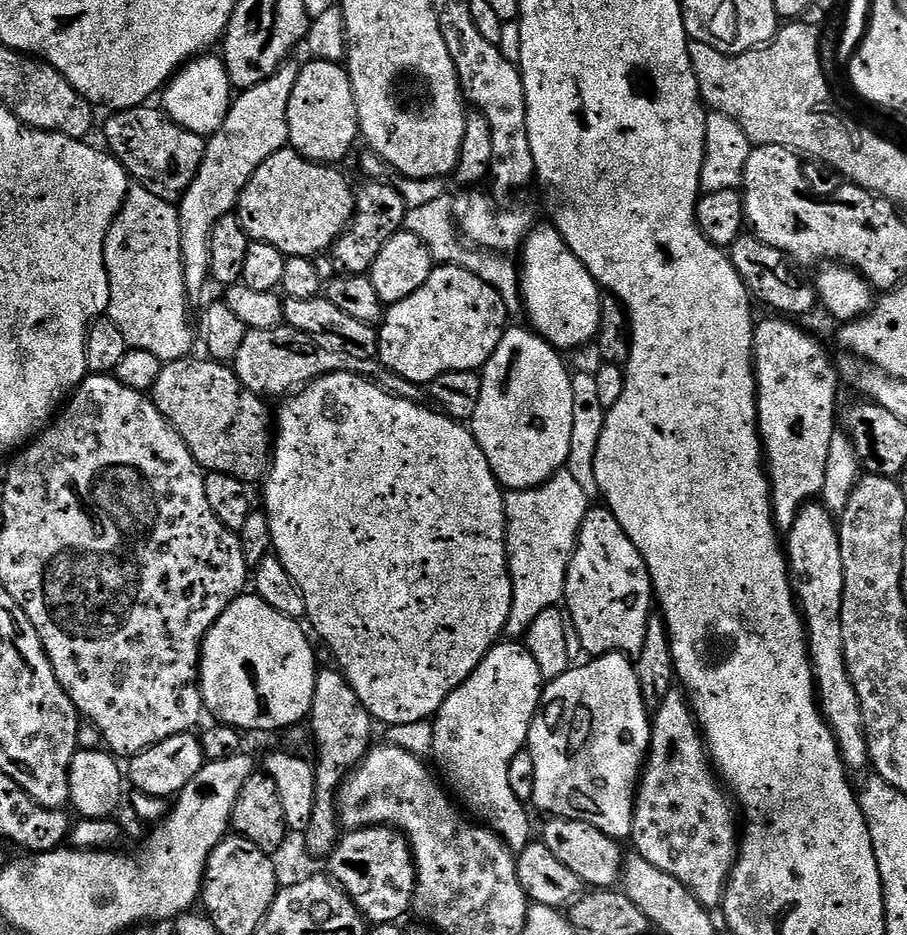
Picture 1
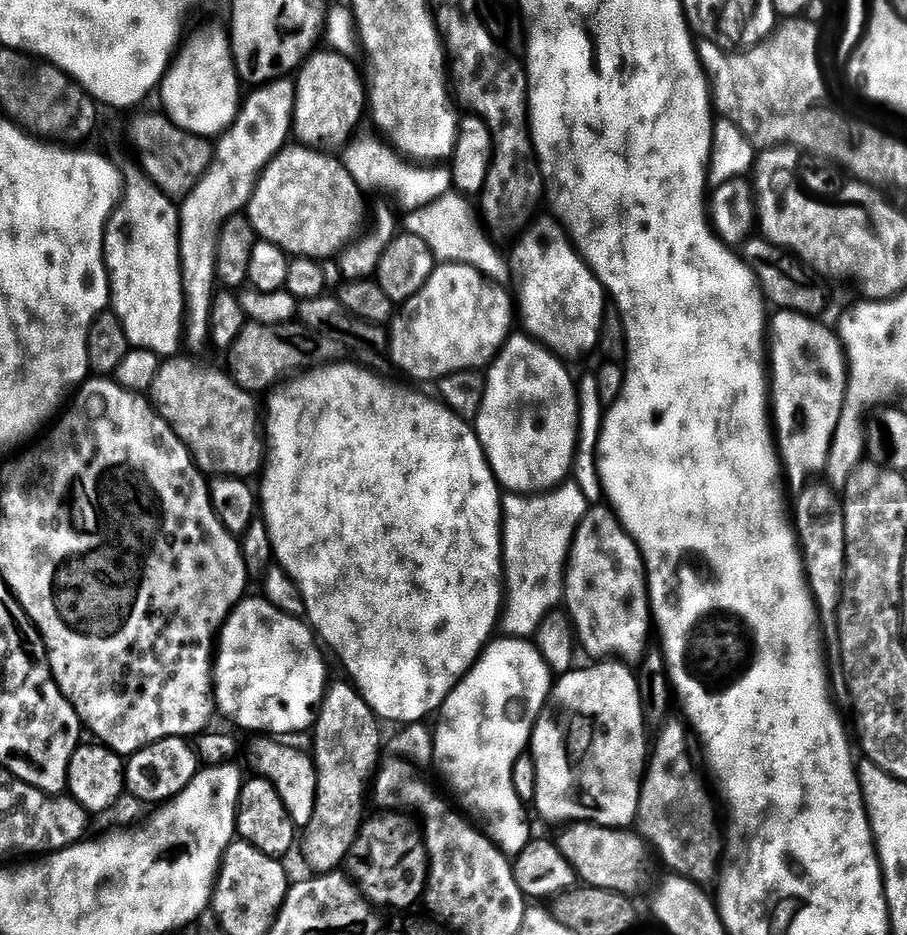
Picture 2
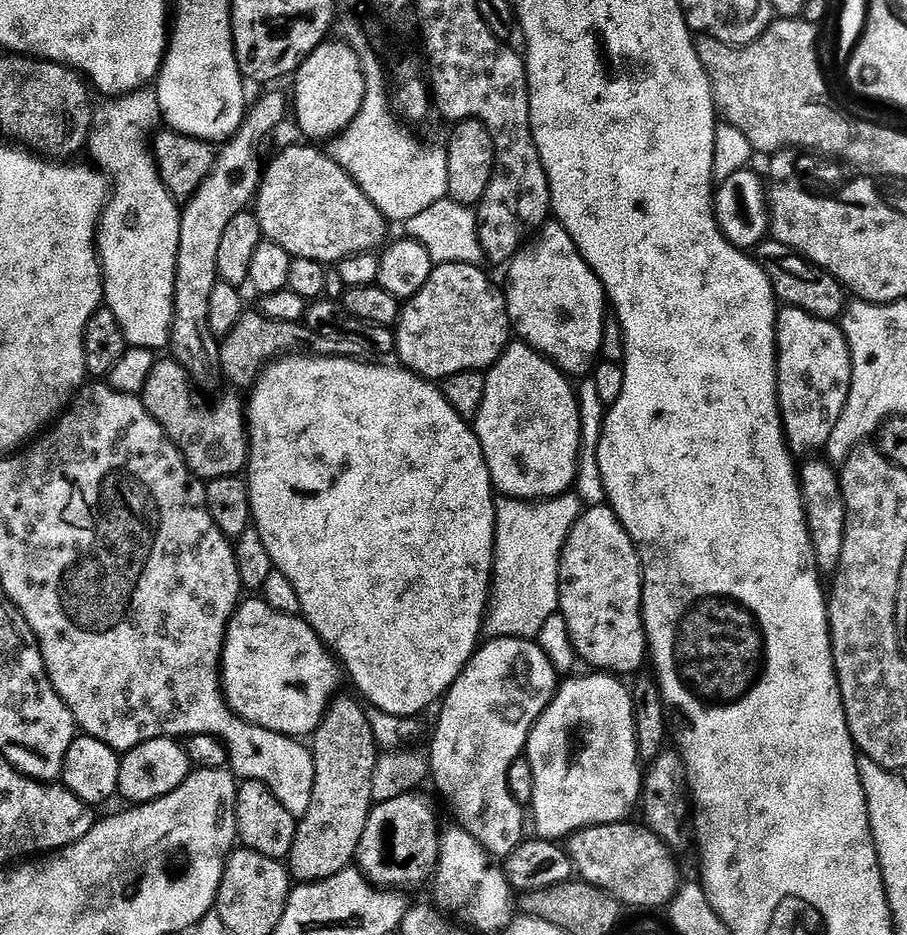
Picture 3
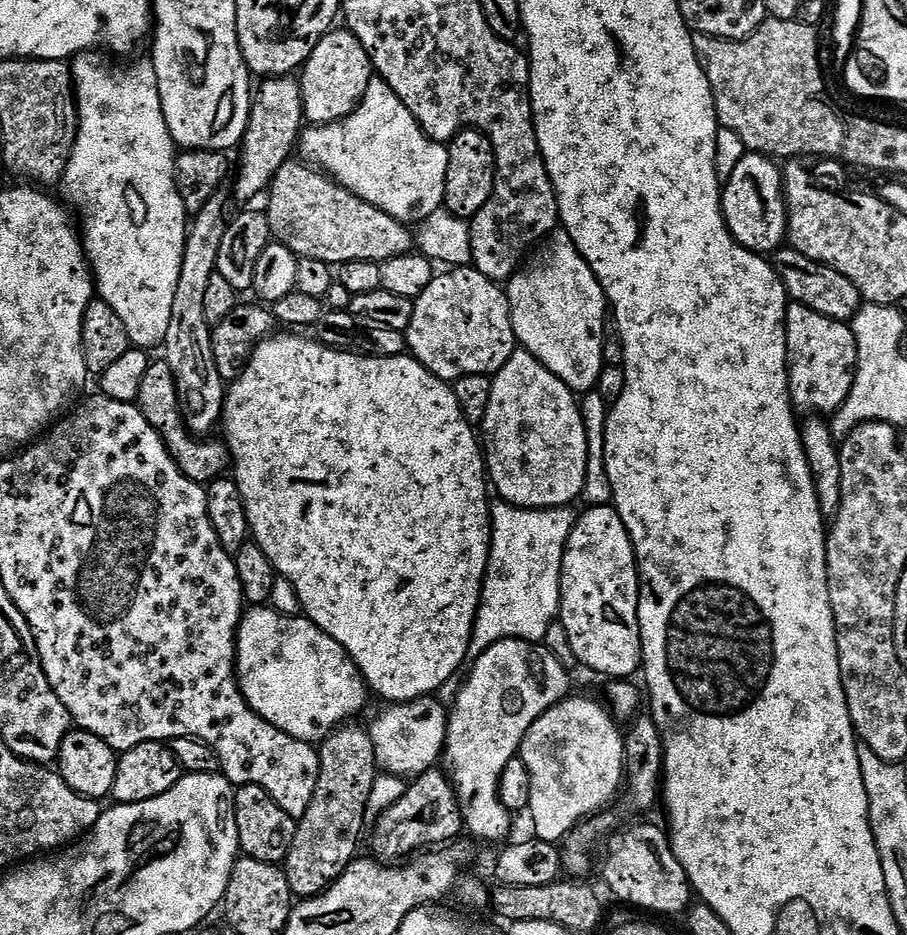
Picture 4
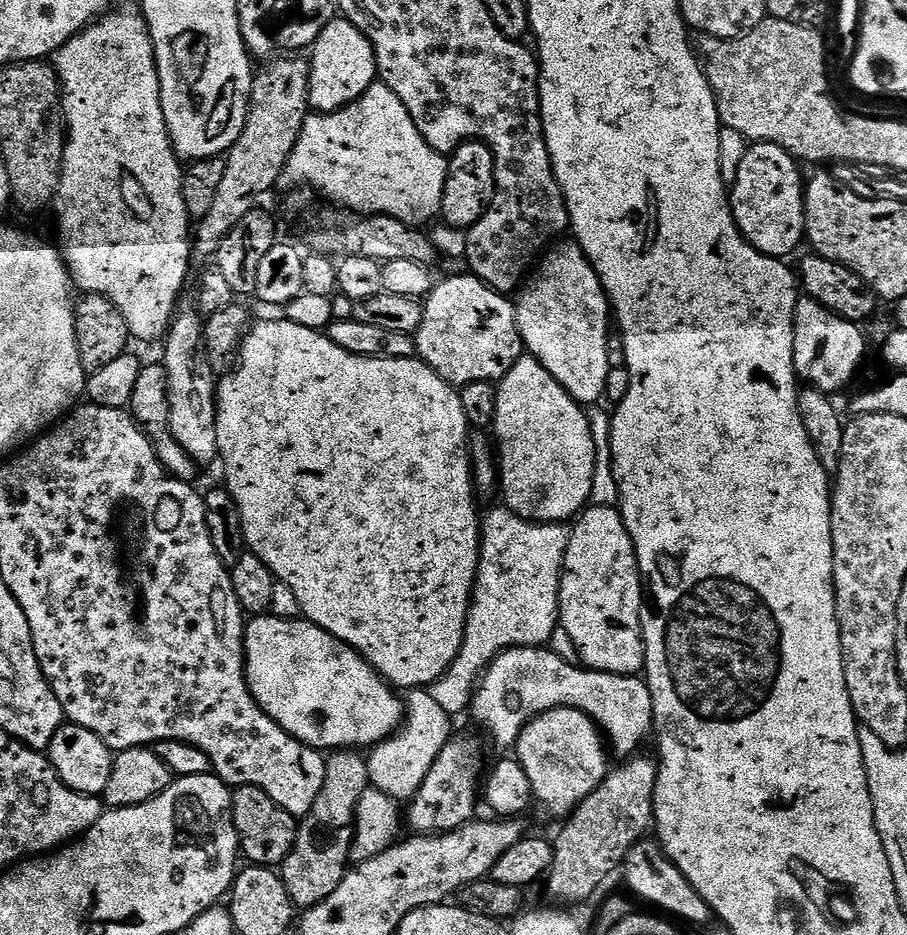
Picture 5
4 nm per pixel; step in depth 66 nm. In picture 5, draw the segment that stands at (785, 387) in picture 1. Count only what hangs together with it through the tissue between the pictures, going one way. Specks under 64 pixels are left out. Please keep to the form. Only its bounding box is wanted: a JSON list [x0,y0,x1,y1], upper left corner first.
[794,298,868,394]

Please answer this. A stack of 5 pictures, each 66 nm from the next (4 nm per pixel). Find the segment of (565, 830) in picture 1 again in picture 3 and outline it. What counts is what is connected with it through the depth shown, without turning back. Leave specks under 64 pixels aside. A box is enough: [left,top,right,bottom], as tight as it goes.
[566,822,682,908]

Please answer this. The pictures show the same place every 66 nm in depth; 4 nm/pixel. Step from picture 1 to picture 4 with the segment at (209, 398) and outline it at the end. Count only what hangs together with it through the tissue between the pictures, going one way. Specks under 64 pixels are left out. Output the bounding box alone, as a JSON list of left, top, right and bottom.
[136,358,230,486]

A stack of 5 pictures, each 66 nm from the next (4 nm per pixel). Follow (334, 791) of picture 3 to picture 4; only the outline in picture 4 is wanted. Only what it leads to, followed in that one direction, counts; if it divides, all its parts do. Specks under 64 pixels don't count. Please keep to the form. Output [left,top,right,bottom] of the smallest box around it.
[282,726,378,898]

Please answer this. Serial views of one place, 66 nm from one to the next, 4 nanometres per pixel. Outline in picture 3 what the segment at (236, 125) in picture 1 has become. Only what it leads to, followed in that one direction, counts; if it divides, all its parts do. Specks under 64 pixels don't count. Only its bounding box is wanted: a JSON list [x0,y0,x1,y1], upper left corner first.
[170,92,284,392]

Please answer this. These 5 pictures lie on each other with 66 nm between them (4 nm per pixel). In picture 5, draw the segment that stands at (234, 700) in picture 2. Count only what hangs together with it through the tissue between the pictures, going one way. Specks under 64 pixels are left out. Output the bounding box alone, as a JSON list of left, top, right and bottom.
[244,614,405,750]

